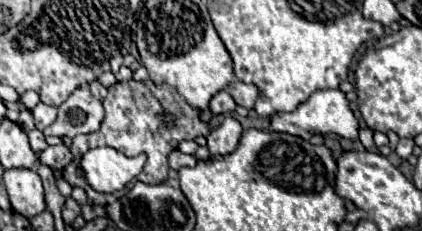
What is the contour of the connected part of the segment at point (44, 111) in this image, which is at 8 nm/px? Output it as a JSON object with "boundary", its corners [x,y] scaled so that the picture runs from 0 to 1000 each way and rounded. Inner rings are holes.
{"boundary":[[[90,446],[81,472],[76,472],[76,498],[81,498],[81,532],[85,532],[85,558],[104,558],[114,550],[118,532],[133,524],[133,463],[123,455],[109,455],[109,446]]]}

